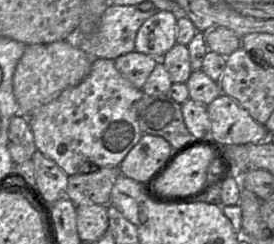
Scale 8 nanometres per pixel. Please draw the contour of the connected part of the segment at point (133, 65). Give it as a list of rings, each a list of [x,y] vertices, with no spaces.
[[[134,50],[117,57],[113,61],[120,74],[135,88],[142,90],[159,59]]]

